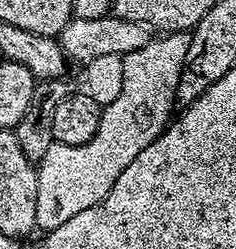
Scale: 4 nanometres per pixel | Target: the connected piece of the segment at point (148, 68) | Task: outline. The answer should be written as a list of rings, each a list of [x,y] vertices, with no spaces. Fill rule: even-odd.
[[[175,31],[154,38],[143,49],[124,56],[123,93],[102,110],[95,137],[79,147],[62,143],[50,145],[37,167],[39,201],[35,203],[35,217],[38,228],[54,231],[63,221],[71,221],[75,213],[102,203],[115,181],[119,181],[119,173],[123,173],[151,141],[160,137],[174,114],[179,77],[190,45],[190,32]]]

